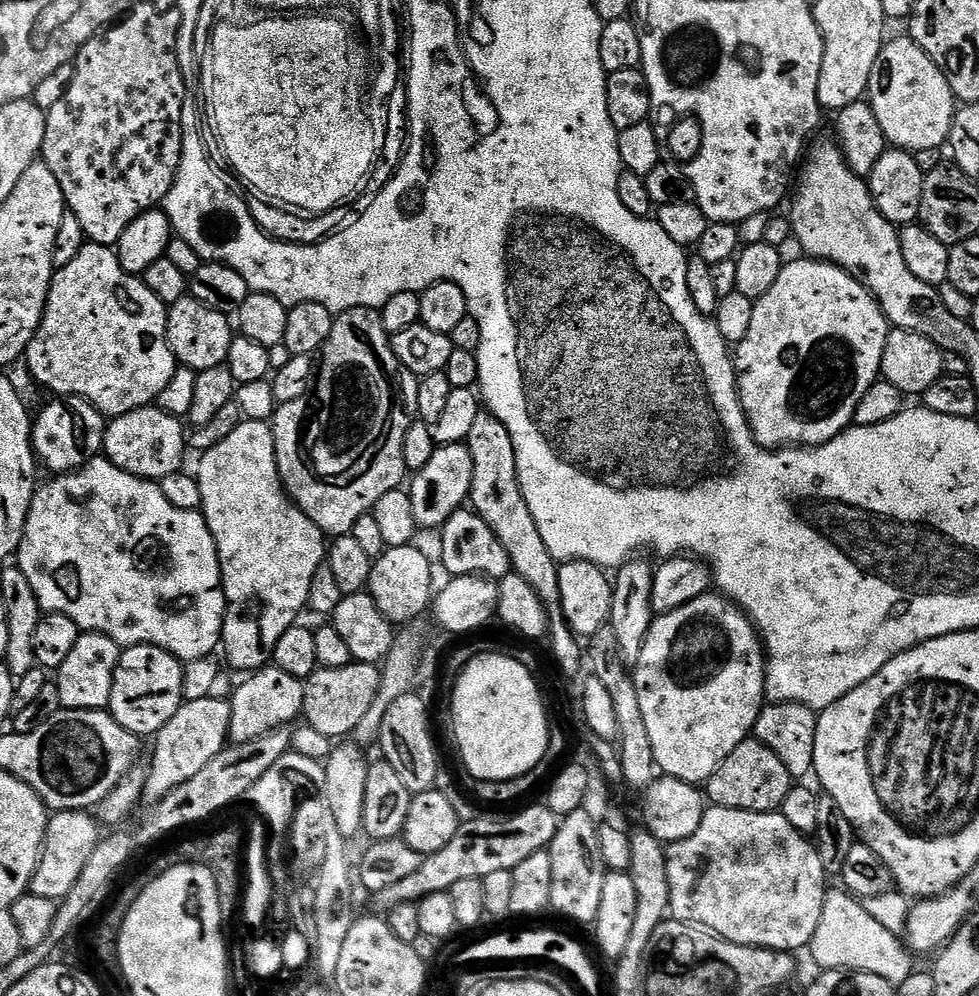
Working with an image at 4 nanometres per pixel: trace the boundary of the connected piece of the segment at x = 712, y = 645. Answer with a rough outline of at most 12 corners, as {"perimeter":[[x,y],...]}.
{"perimeter":[[653,619],[634,681],[655,767],[700,786],[744,741],[744,696],[704,696],[716,636]]}

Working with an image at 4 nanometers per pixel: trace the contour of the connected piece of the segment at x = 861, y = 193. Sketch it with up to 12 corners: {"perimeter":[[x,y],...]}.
{"perimeter":[[845,153],[807,157],[792,236],[893,325],[937,299]]}

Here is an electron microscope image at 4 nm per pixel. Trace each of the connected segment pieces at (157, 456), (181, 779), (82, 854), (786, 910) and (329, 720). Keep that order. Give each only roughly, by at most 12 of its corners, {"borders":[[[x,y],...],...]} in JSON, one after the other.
{"borders":[[[160,406],[104,429],[103,455],[129,476],[181,471],[184,428]],[[185,699],[155,733],[143,795],[164,796],[223,751],[232,705]],[[82,810],[49,817],[45,852],[28,887],[56,902],[100,840]],[[709,807],[666,852],[670,912],[748,948],[820,918],[783,811]],[[376,664],[317,667],[303,719],[344,736],[380,692]]]}

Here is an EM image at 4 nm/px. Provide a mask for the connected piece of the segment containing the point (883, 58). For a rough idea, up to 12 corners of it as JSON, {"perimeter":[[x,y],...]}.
{"perimeter":[[911,35],[883,45],[871,115],[893,149],[943,149],[957,97]]}

